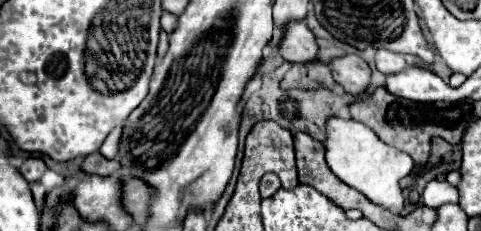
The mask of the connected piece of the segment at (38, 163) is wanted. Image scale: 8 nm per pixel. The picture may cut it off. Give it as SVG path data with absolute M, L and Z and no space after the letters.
M28 157L26 161L22 161L20 165L20 173L28 179L28 181L38 181L46 171L46 163L42 157Z

